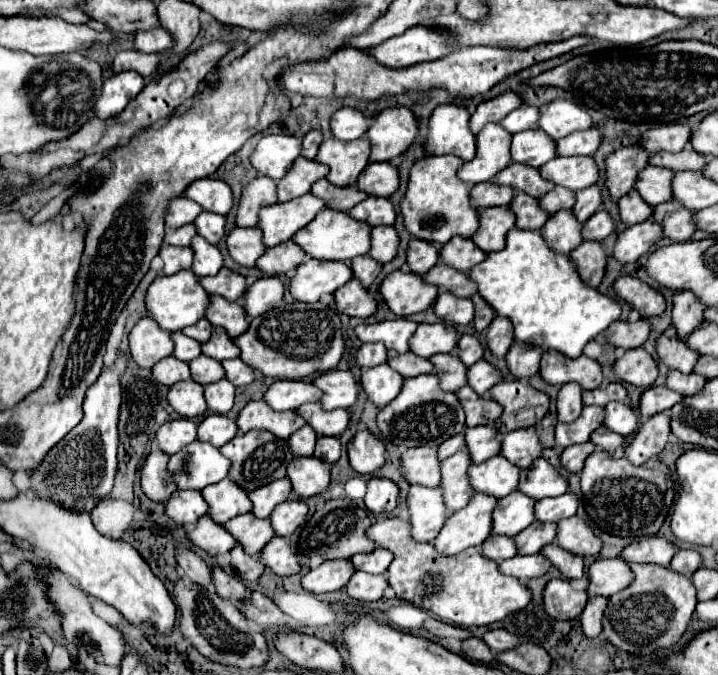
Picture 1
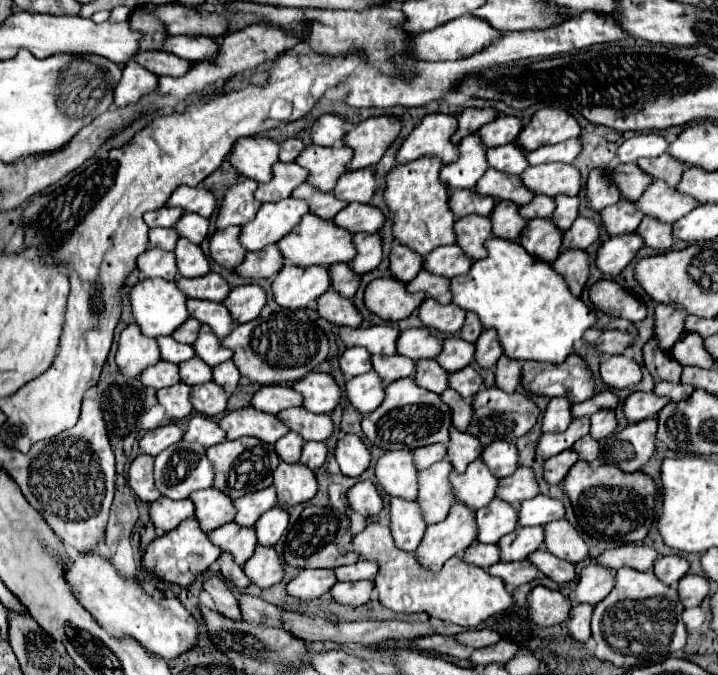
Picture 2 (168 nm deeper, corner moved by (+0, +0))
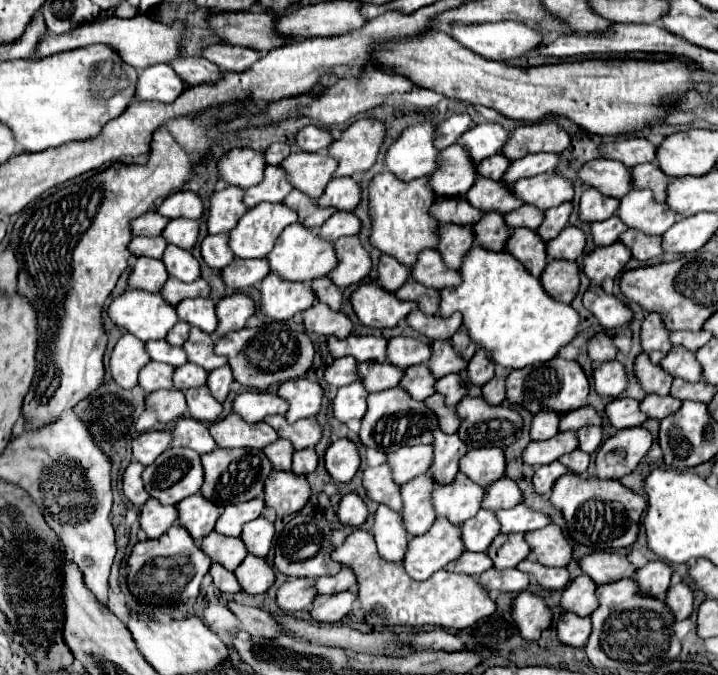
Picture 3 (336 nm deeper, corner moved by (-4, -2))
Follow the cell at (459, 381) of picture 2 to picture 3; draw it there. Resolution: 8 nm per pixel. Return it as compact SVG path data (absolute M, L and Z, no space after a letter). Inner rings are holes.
M455 373L437 379L435 389L437 389L437 393L445 395L445 405L449 405L449 407L455 407L467 395L465 381L461 379L461 375L455 375Z

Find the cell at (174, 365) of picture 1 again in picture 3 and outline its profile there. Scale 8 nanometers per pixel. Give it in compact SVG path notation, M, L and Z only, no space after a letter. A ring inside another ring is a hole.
M149 361L139 371L139 385L147 393L153 393L159 389L169 389L169 387L173 387L173 373L175 373L175 369L171 365Z

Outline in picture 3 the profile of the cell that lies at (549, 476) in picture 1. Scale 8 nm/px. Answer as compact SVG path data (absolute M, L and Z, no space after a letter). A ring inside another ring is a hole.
M501 477L499 481L495 481L487 493L485 499L481 503L481 507L485 509L509 509L513 505L519 505L523 501L523 493L519 489L519 485L515 481L511 481L509 477Z

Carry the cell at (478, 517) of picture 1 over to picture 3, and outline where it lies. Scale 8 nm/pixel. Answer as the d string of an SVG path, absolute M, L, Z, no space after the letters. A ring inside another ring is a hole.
M437 517L435 525L425 535L409 541L403 565L413 579L425 581L439 569L445 569L463 551L465 543L461 541L459 525L453 525L447 517Z

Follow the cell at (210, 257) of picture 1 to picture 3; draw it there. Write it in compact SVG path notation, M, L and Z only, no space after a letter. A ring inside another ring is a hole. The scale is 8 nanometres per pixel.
M169 245L163 253L163 261L165 261L165 267L167 267L169 275L177 277L185 283L191 283L191 281L201 277L199 261L187 249L179 249L177 245Z

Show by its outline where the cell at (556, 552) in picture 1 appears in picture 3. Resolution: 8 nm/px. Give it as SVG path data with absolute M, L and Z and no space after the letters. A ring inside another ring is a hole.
M521 561L517 569L529 573L543 589L563 589L569 583L569 571L565 567L545 567L539 561Z

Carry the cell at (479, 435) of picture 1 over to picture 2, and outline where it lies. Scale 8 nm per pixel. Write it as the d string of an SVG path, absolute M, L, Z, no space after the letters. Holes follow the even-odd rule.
M451 427L447 443L447 459L451 461L453 471L457 473L465 471L465 467L479 457L481 449L483 449L481 443L477 443L477 439L473 439L469 433L461 433L455 427Z

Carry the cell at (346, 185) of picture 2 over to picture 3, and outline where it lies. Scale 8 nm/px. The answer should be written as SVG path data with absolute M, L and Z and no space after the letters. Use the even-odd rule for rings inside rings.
M335 177L325 193L317 199L319 205L333 205L339 211L353 211L361 203L361 185L355 177Z

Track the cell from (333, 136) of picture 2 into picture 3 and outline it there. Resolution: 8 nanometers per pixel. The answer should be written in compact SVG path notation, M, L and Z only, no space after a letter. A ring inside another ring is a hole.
M317 125L303 127L295 137L295 145L303 151L325 151L331 143L333 143L333 135L329 133L329 129Z

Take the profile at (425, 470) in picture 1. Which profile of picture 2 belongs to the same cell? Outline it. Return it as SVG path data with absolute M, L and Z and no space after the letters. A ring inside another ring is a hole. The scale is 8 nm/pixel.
M389 451L379 457L379 461L375 463L375 477L377 485L391 497L401 497L407 501L417 497L417 469L413 467L411 451Z

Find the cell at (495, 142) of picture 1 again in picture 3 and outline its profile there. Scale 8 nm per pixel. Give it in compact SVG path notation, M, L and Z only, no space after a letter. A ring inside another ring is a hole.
M455 143L439 153L439 167L429 179L439 197L461 197L477 181L477 165L465 147Z

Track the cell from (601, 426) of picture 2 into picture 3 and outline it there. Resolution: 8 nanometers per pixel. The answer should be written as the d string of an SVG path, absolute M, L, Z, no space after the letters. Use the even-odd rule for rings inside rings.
M589 425L589 427L579 429L579 449L587 453L597 451L597 447L601 445L601 439L603 439L603 427Z

